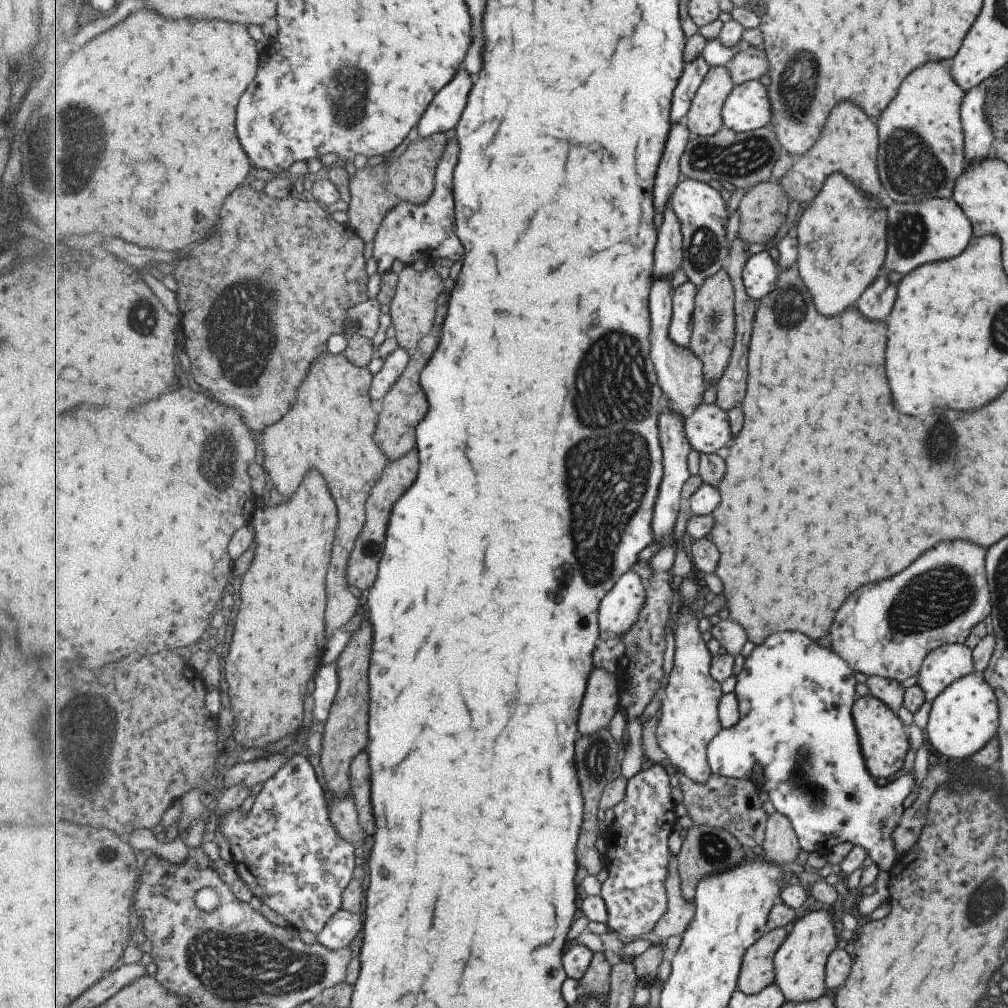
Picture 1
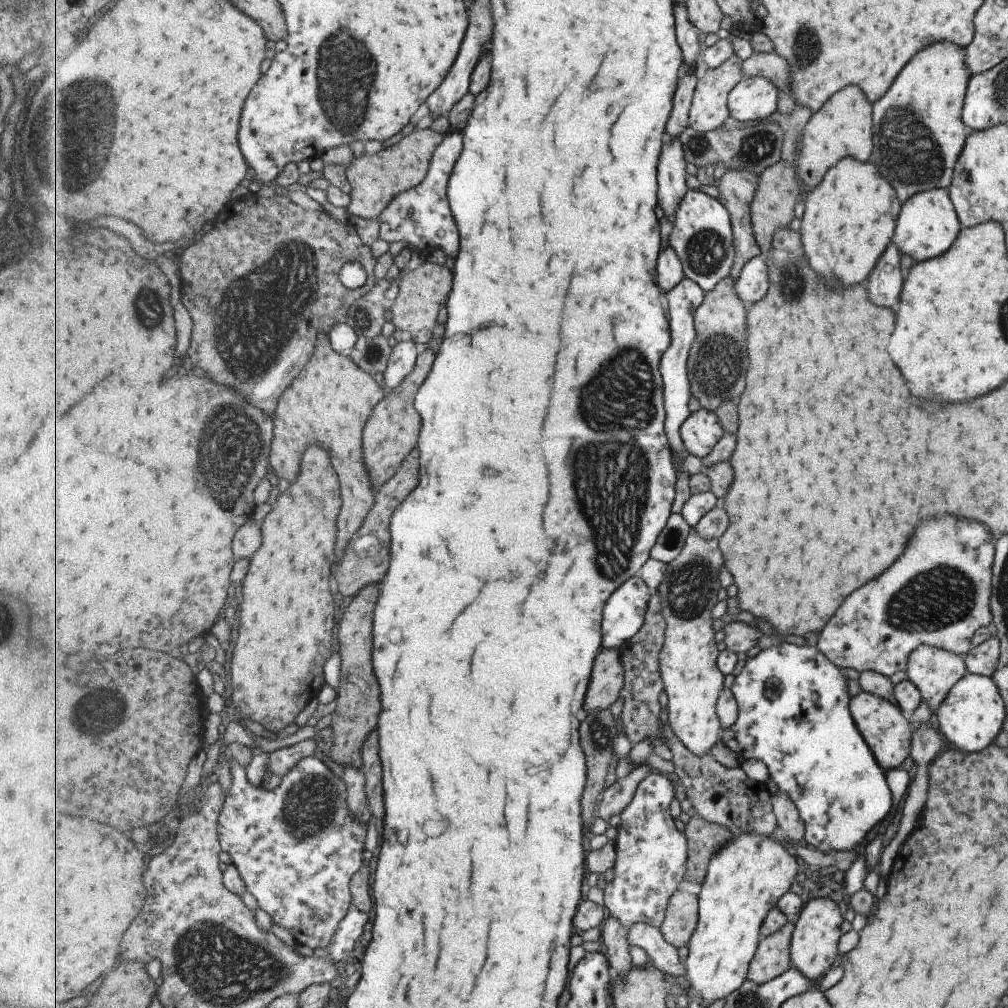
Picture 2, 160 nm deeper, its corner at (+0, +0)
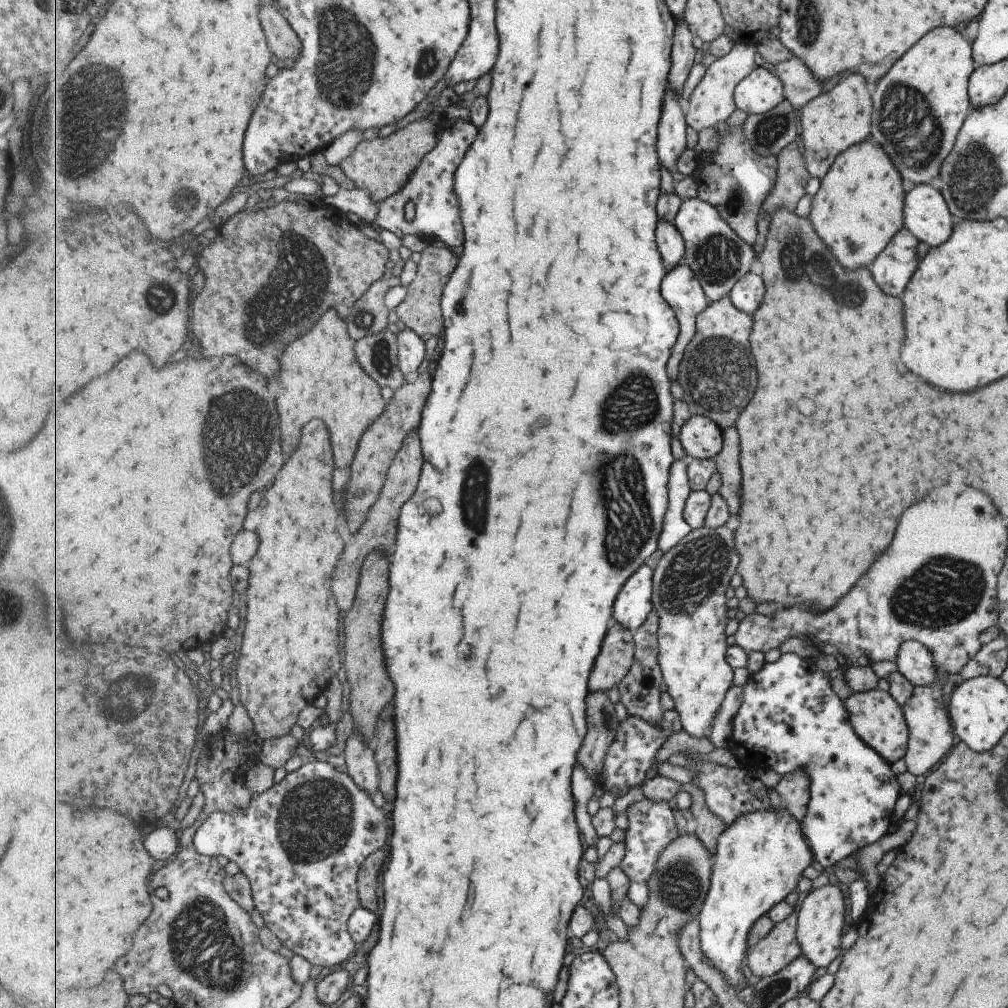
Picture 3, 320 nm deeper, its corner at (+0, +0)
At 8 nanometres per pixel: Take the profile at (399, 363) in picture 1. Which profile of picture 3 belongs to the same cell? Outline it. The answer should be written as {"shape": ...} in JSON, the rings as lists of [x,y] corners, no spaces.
{"shape":[[[405,328],[398,334],[400,344],[400,367],[406,378],[415,377],[419,366],[427,358],[427,346],[425,339],[419,336],[412,328]]]}

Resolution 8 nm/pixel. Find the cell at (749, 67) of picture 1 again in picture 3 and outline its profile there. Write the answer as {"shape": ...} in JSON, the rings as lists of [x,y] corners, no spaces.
{"shape":[[[797,56],[776,64],[773,72],[784,82],[787,99],[799,114],[823,90],[824,82],[817,80],[805,61]]]}

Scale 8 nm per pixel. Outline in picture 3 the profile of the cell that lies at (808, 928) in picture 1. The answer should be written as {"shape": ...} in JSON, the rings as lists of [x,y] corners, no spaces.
{"shape":[[[833,883],[811,889],[802,902],[798,912],[797,936],[804,950],[804,956],[813,962],[814,967],[825,968],[825,966],[829,966],[831,960],[839,954],[843,916],[845,916],[843,896],[837,890],[837,886],[833,886]]]}

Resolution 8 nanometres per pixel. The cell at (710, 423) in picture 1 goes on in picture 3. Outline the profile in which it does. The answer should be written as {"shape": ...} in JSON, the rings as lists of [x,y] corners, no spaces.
{"shape":[[[693,414],[681,427],[682,447],[690,459],[715,459],[723,450],[723,431],[711,417]]]}

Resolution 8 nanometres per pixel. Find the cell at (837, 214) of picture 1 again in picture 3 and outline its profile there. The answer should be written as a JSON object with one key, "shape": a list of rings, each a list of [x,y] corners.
{"shape":[[[860,142],[848,146],[820,178],[819,188],[812,196],[809,216],[813,221],[813,230],[822,241],[825,240],[831,254],[845,268],[869,264],[904,226],[902,202],[905,193],[906,185],[898,170],[893,168],[887,153],[879,145]]]}

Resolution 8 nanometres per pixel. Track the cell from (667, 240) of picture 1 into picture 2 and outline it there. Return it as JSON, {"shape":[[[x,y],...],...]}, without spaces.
{"shape":[[[677,137],[665,144],[665,150],[661,154],[661,174],[659,174],[658,200],[663,206],[665,215],[673,220],[677,209],[690,189],[687,186],[687,159],[682,140]]]}

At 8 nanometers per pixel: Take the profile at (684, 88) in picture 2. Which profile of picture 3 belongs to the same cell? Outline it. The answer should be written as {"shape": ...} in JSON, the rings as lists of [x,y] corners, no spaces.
{"shape":[[[675,17],[676,33],[675,44],[673,44],[673,66],[671,66],[671,88],[682,98],[682,90],[685,81],[692,73],[693,62],[695,62],[695,35],[689,28],[686,19]]]}

